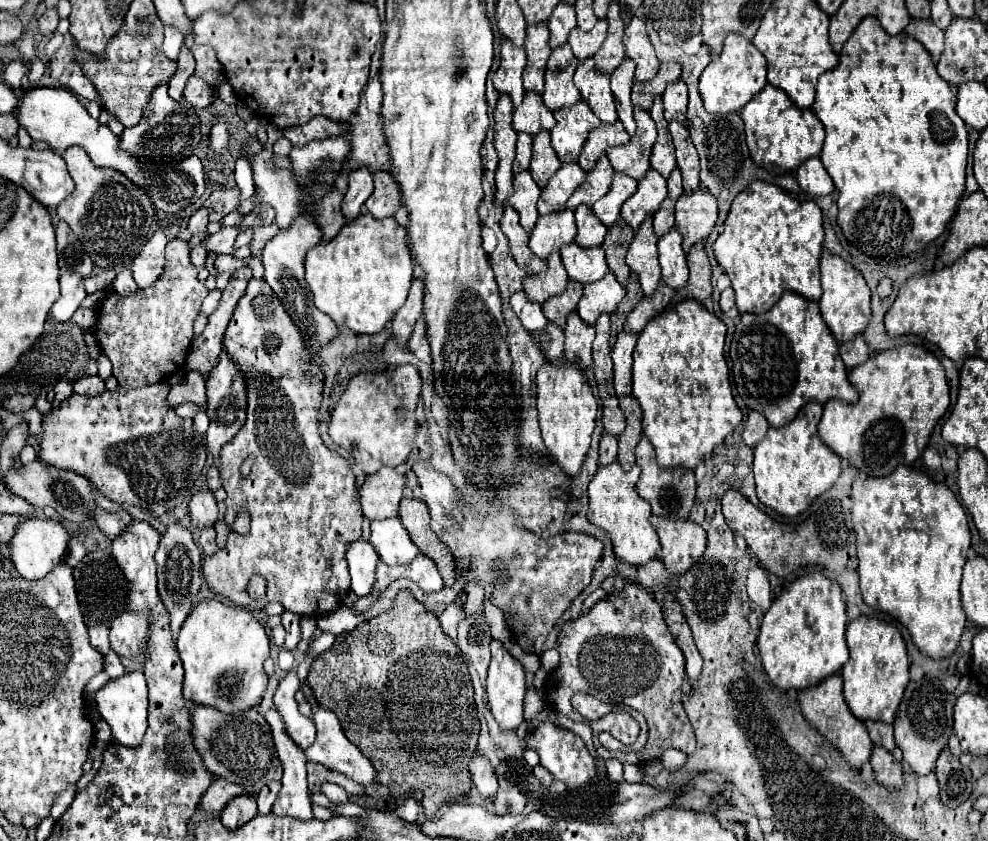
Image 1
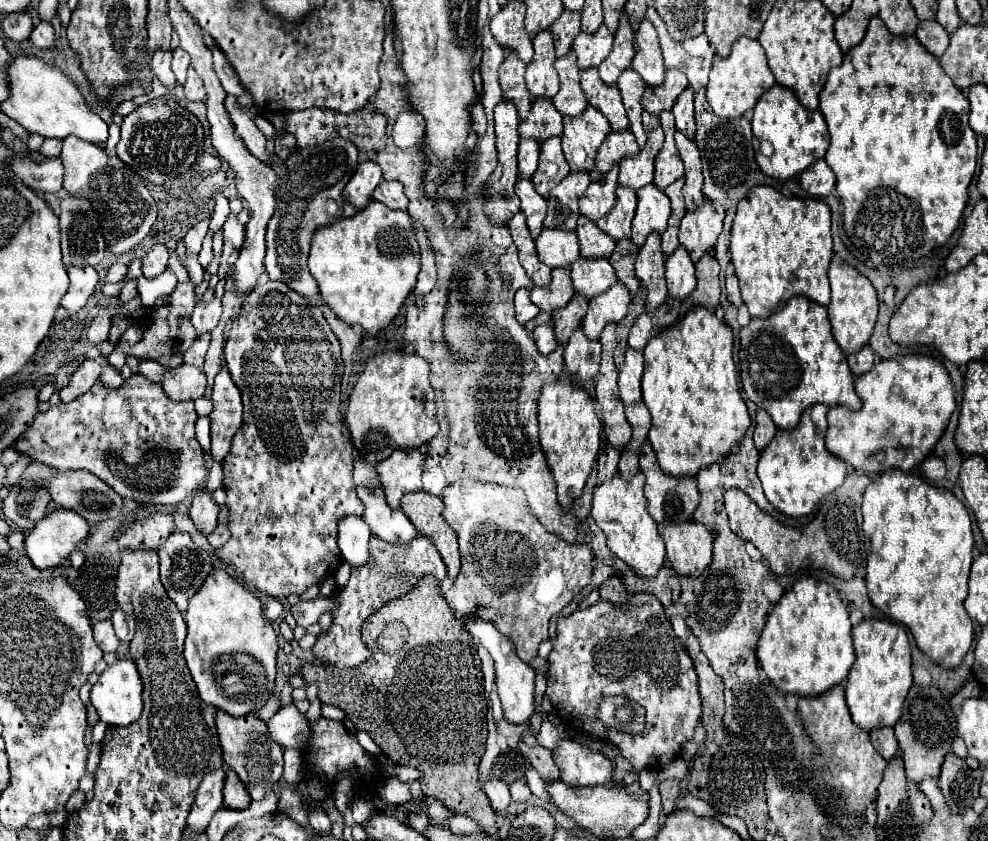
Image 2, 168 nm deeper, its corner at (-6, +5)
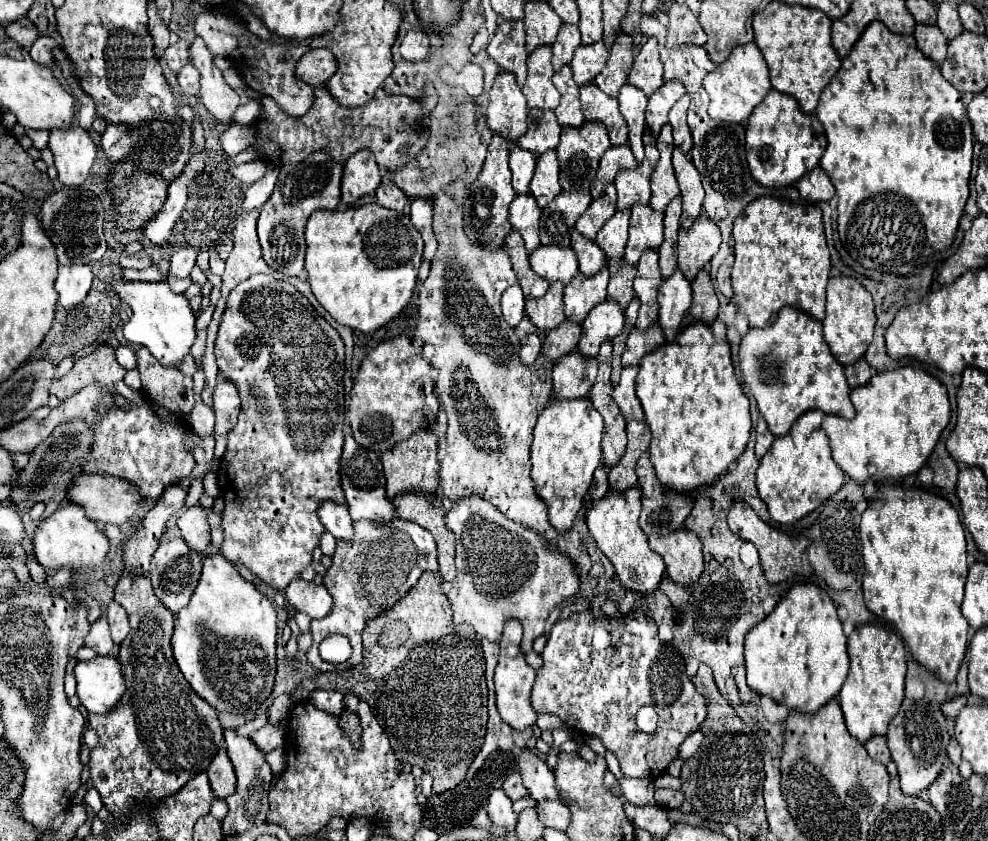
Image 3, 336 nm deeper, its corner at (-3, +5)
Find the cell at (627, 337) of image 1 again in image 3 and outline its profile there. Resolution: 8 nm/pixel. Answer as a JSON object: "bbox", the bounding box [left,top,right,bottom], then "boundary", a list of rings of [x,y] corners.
{"bbox":[613,367,645,421],"boundary":[[[625,367],[621,373],[621,381],[613,391],[613,399],[627,421],[629,419],[645,421],[641,401],[635,395],[635,377],[637,377],[637,367]]]}

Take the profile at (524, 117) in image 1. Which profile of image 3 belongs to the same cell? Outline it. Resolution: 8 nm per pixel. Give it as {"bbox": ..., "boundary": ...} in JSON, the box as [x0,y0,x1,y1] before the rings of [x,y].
{"bbox":[519,109,561,155],"boundary":[[[529,109],[527,113],[527,133],[519,139],[519,145],[527,151],[531,151],[533,155],[541,155],[549,149],[555,149],[559,143],[559,133],[561,127],[555,121],[553,111],[545,111],[545,109]]]}

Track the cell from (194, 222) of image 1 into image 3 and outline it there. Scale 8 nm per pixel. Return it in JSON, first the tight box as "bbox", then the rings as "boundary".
{"bbox":[169,247,197,279],"boundary":[[[185,247],[181,251],[175,251],[169,261],[169,275],[177,277],[177,279],[189,277],[189,273],[195,265],[195,257],[197,257],[197,249],[193,249],[193,247]]]}

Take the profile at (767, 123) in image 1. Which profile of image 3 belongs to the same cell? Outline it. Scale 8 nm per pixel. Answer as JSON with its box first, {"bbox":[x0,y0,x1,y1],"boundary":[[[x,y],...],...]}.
{"bbox":[745,89,827,189],"boundary":[[[771,89],[767,93],[767,97],[757,105],[757,109],[749,117],[747,143],[745,143],[747,165],[749,165],[749,171],[751,171],[751,177],[763,187],[781,189],[781,187],[787,187],[787,185],[799,181],[805,173],[813,171],[819,165],[819,159],[825,153],[825,147],[827,147],[827,139],[825,139],[825,131],[823,131],[819,119],[815,119],[815,115],[805,115],[797,107],[797,101],[793,97],[783,95],[775,89]]]}

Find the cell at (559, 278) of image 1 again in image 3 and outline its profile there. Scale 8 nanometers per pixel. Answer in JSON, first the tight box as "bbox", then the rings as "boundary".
{"bbox":[525,283,565,333],"boundary":[[[551,283],[545,297],[531,299],[525,305],[525,313],[531,319],[531,323],[547,333],[557,327],[565,319],[563,315],[563,283]]]}

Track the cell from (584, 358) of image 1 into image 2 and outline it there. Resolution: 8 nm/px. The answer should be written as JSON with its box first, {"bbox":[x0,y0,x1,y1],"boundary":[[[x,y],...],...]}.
{"bbox":[564,327,600,383],"boundary":[[[576,327],[568,345],[564,347],[564,363],[568,371],[584,383],[598,373],[600,351],[600,341],[588,339],[582,327]]]}

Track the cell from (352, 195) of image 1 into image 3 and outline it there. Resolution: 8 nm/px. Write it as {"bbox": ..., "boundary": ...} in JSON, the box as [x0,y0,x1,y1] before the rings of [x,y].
{"bbox":[341,151,381,205],"boundary":[[[357,151],[343,165],[341,179],[341,201],[345,205],[355,203],[359,197],[373,193],[381,183],[379,165],[373,159],[371,151]]]}

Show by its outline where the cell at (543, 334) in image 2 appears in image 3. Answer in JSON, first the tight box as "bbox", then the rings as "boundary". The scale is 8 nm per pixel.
{"bbox":[519,333,541,365],"boundary":[[[535,333],[533,335],[525,335],[521,339],[521,349],[519,349],[521,363],[531,365],[537,359],[539,353],[541,353],[541,339],[539,339],[539,335],[535,335]]]}

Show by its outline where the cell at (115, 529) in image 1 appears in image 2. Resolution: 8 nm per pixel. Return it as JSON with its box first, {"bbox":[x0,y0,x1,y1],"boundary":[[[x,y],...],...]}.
{"bbox":[118,513,174,549],"boundary":[[[152,513],[148,521],[140,525],[132,525],[126,533],[118,537],[118,543],[122,549],[158,549],[160,543],[174,531],[172,517],[166,513]]]}

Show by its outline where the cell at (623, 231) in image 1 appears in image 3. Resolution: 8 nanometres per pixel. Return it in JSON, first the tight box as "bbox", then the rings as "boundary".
{"bbox":[607,259,635,309],"boundary":[[[613,259],[613,263],[607,263],[607,269],[611,273],[607,299],[613,299],[621,309],[627,309],[627,305],[635,297],[635,291],[633,291],[635,267],[629,267],[625,259]]]}

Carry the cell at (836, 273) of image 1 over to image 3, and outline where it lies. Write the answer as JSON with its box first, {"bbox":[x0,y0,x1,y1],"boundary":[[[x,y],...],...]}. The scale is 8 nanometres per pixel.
{"bbox":[823,277,873,365],"boundary":[[[831,277],[827,285],[827,317],[823,319],[823,335],[833,357],[841,365],[851,365],[857,359],[861,359],[873,339],[873,329],[873,297],[867,293],[867,289],[853,277]]]}

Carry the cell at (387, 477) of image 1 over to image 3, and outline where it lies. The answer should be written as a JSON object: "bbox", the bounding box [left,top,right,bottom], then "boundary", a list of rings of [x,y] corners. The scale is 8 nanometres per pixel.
{"bbox":[381,427,439,499],"boundary":[[[421,427],[409,439],[403,439],[393,449],[381,455],[385,479],[387,479],[387,497],[393,499],[399,493],[435,493],[439,487],[439,459],[437,459],[437,437],[429,427]]]}

